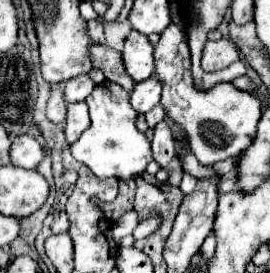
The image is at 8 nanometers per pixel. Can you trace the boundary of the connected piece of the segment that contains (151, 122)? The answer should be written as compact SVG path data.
M157 104L153 110L149 110L149 112L145 114L145 120L147 120L147 126L149 126L149 128L155 128L155 124L161 122L163 118L165 118L165 110L163 110L161 104Z

